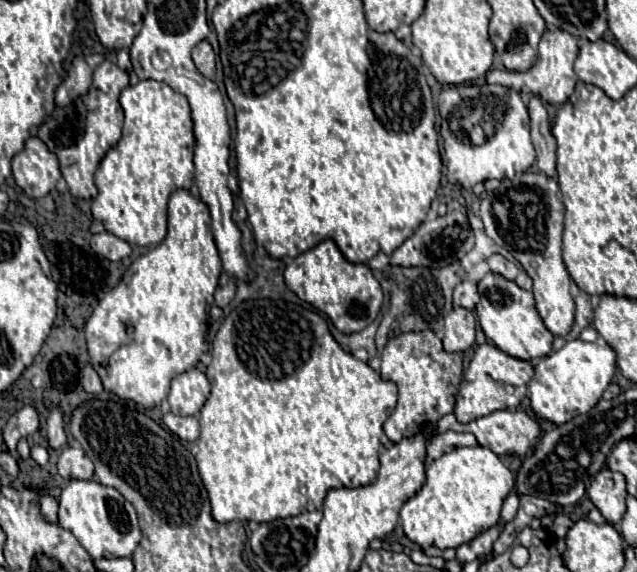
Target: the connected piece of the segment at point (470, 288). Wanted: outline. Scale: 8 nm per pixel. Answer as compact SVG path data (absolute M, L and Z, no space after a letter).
M463 281L455 287L455 291L453 291L453 305L455 307L463 307L463 309L473 311L477 303L479 303L479 295L477 295L477 285L475 283Z

